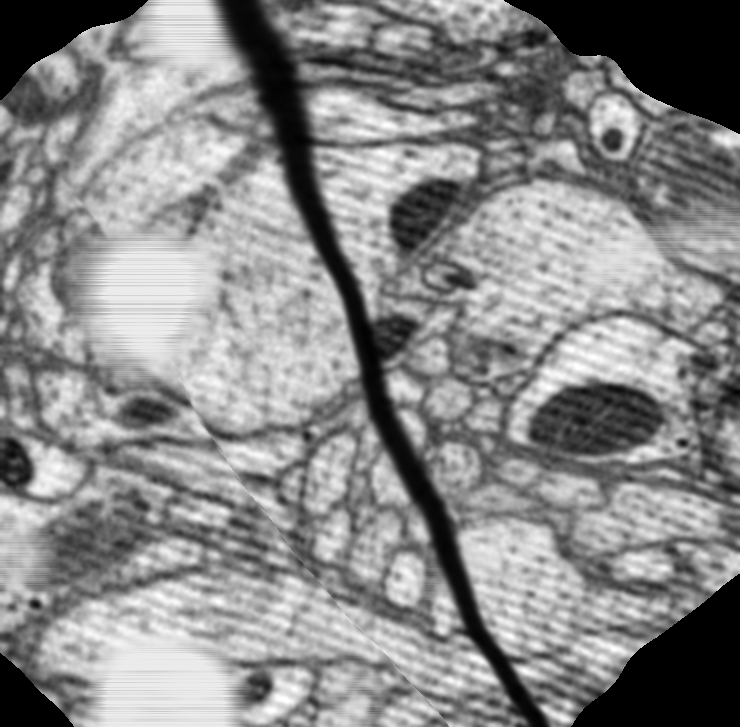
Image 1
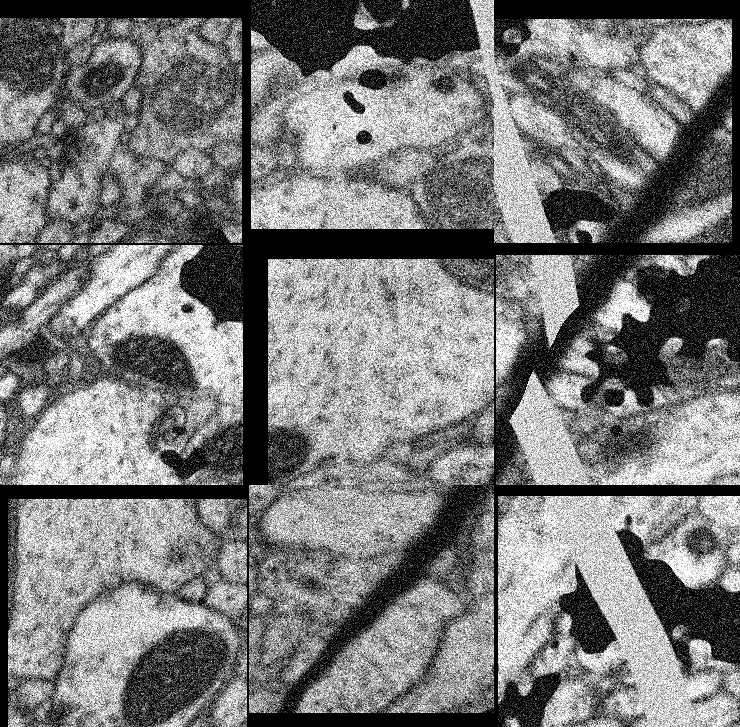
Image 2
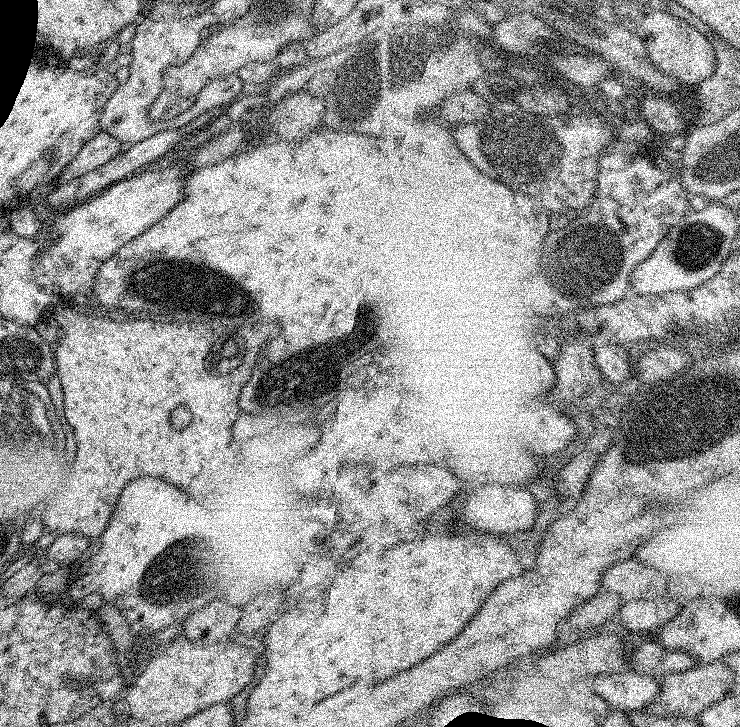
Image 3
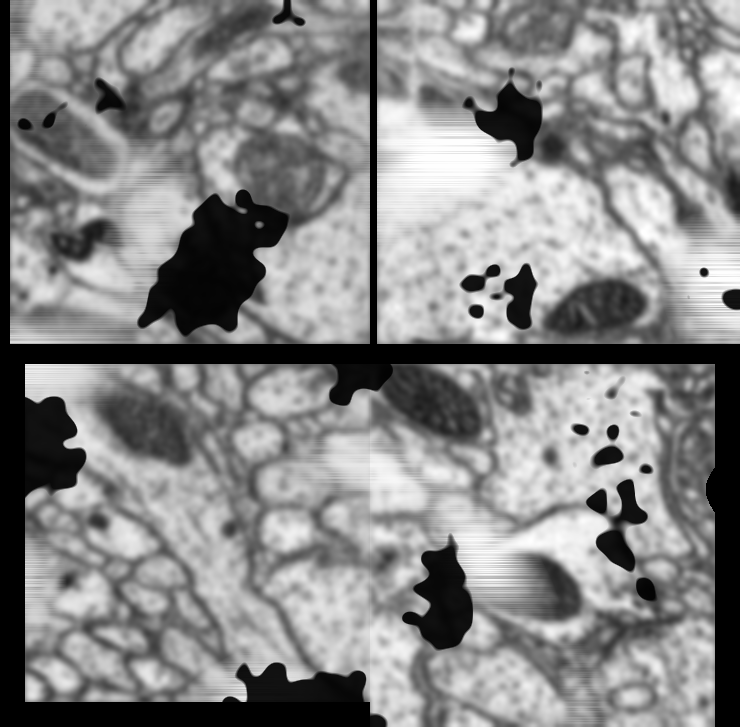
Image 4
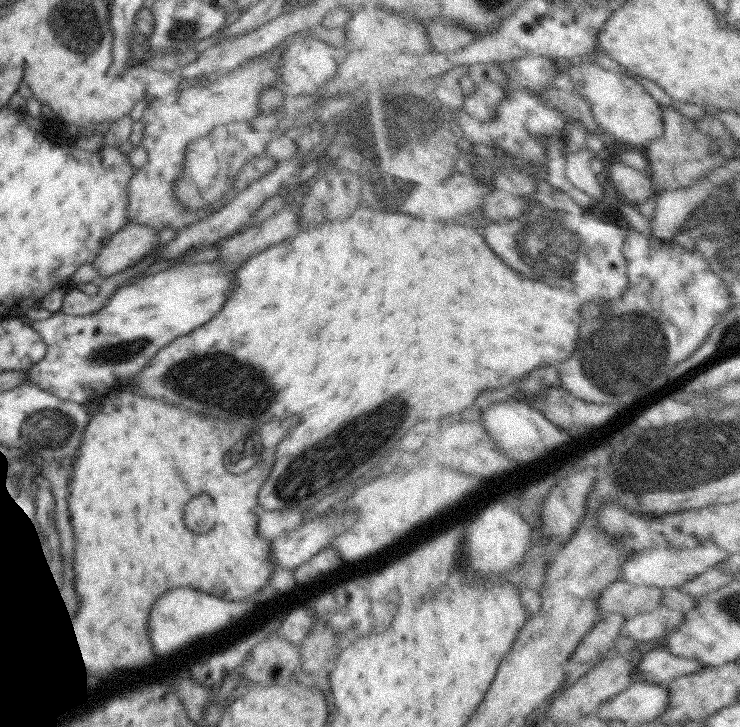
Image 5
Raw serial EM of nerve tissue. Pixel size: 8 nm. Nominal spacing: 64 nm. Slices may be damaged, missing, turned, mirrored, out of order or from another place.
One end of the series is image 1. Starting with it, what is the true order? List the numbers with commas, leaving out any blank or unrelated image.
1, 2, 4, 3, 5

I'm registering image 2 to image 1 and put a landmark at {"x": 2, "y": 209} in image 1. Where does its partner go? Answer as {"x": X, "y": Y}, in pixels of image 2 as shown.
{"x": 555, "y": 116}

